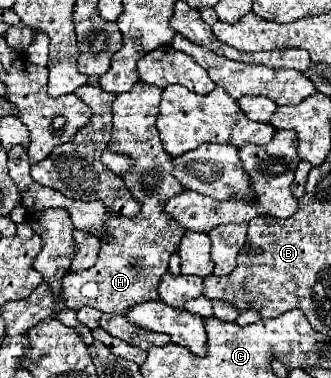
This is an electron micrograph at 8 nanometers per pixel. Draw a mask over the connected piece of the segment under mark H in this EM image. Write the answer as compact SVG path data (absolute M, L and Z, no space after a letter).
M141 82L141 84L135 84L135 88L131 88L129 92L119 94L113 102L113 132L111 132L111 140L109 140L109 150L121 152L131 158L131 168L127 172L123 172L121 178L123 178L127 190L141 204L141 212L135 218L125 218L125 216L117 216L117 214L109 216L109 220L105 222L105 236L101 238L101 250L99 250L97 264L87 268L85 272L69 272L63 278L61 294L65 296L65 304L71 310L79 310L81 306L91 306L103 313L122 315L135 304L141 304L147 300L161 300L157 294L157 286L159 286L163 274L167 272L171 254L177 252L179 242L181 242L183 234L187 232L173 216L169 216L165 212L167 200L171 196L177 196L179 192L185 192L187 188L183 184L179 184L179 180L173 176L173 162L171 162L173 158L165 152L165 148L159 140L157 126L155 126L155 120L159 118L161 94L163 94L163 88Z

